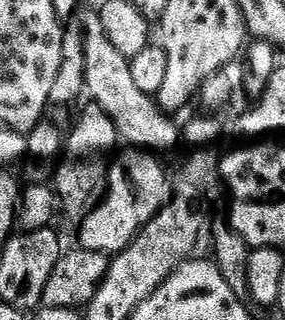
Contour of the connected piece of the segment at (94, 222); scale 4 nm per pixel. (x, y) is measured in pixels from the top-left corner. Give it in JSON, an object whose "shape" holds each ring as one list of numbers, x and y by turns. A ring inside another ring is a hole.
{"shape":[[137,147,125,152,129,153,112,158,103,196,94,204,93,210,86,215,76,230,82,249,99,251,106,255,123,252,137,238,137,232,169,202,171,177,170,174,165,174,164,167,153,158,156,156],[104,193,105,198,103,198]]}

